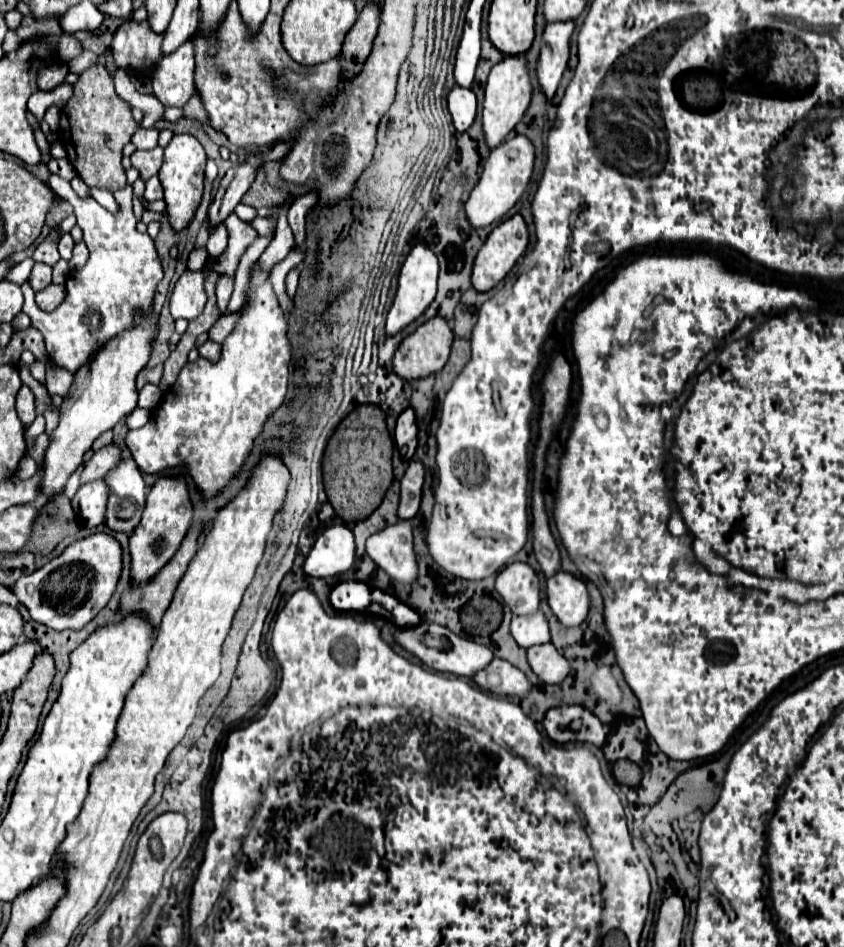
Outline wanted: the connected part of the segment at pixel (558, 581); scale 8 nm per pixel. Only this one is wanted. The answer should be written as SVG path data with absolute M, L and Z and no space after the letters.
M558 570L546 582L546 598L564 626L580 626L590 610L590 598L584 580L572 576L570 572Z

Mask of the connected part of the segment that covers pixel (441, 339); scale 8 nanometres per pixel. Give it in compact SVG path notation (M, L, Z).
M440 316L432 318L432 320L426 320L422 326L418 326L410 336L406 336L400 346L396 348L394 352L394 358L392 358L392 368L394 368L394 374L404 378L404 380L418 380L418 378L426 378L430 374L436 374L444 368L448 356L450 356L450 346L452 346L452 340L454 340L454 334L448 326L448 322Z

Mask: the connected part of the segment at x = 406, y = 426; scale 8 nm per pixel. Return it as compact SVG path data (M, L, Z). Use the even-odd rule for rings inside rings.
M408 408L398 416L398 424L396 424L396 432L394 432L394 442L396 448L402 456L402 460L410 460L416 452L418 446L418 428L416 428L416 420L414 420L414 410Z

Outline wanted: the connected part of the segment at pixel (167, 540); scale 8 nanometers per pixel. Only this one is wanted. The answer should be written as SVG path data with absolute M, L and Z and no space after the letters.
M160 476L158 482L152 486L150 494L146 496L146 508L142 514L140 524L130 534L130 580L136 586L148 584L158 570L162 570L170 558L180 548L188 526L192 520L192 504L186 482L182 478L164 478Z

